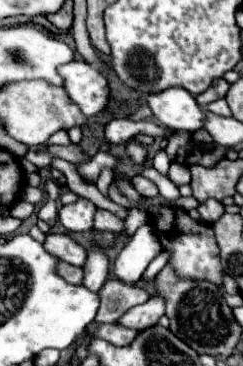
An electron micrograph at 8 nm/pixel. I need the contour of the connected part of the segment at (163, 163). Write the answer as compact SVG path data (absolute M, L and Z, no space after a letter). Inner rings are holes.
M160 149L160 151L158 151L158 153L156 153L156 155L154 155L154 158L152 159L153 167L165 176L167 175L170 164L171 162L164 149Z

